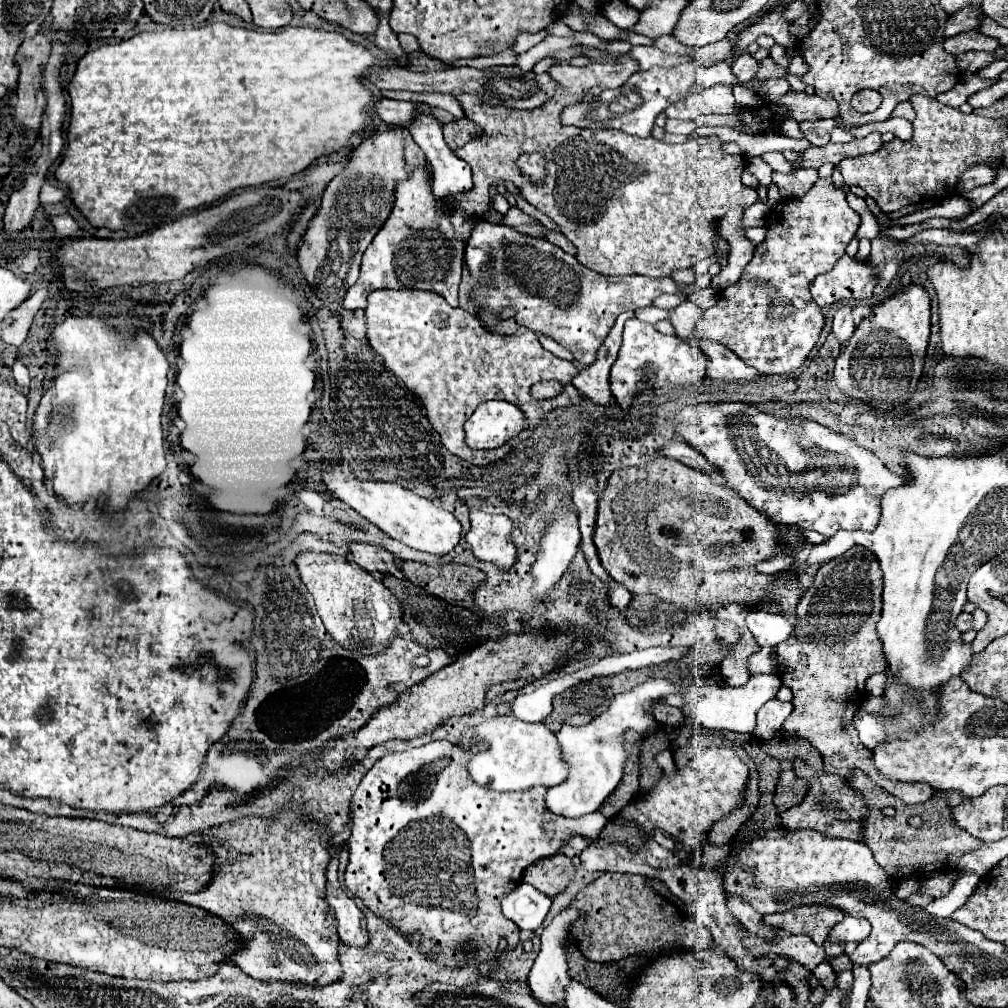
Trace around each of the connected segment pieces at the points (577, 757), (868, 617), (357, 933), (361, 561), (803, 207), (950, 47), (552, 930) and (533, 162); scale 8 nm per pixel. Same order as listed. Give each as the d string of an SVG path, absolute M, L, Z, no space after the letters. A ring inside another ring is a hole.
M650 678L626 692L620 692L612 698L606 712L592 718L588 724L572 726L564 722L560 728L558 742L562 744L566 762L570 764L570 776L566 784L548 788L546 792L546 808L554 814L566 816L566 818L580 818L584 814L592 814L600 810L600 806L606 802L606 798L616 790L616 786L622 780L624 774L624 762L626 762L626 748L624 748L624 732L633 729L643 736L648 736L656 731L658 723L651 714L644 712L642 700L646 698L658 698L660 694L672 694L670 680L658 680ZM636 721L643 721L643 724L636 724Z
M854 546L822 564L812 586L802 596L794 616L796 636L776 646L778 674L782 684L792 688L794 712L784 722L786 732L808 740L820 750L828 768L860 768L874 784L894 794L906 804L920 804L934 796L934 788L918 782L908 784L890 780L878 772L872 760L872 750L862 746L852 726L852 716L866 698L866 680L882 672L886 662L878 648L876 622L882 610L882 570L878 558L862 546Z
M328 868L326 872L326 902L334 910L334 918L338 922L338 936L346 944L362 946L368 940L368 930L366 930L366 918L364 912L356 906L352 898L348 898L346 890L338 882L336 872Z
M350 542L350 550L354 554L354 562L368 570L370 574L394 574L396 558L382 546L372 546L368 542Z
M832 178L820 180L822 184L816 182L804 196L778 202L776 224L780 228L768 228L764 242L756 246L754 256L746 264L740 280L722 290L722 300L718 300L704 312L704 318L694 330L696 338L720 342L760 374L792 374L804 364L806 356L816 346L824 326L824 314L812 300L808 286L818 274L834 268L836 260L844 256L848 242L860 226L860 214L850 208L842 188L836 188Z
M978 30L960 32L960 34L956 34L956 36L952 36L952 38L948 38L944 42L944 48L950 54L954 54L954 56L958 56L962 52L968 52L968 50L986 50L986 52L992 52L998 46L1000 46L1000 42L996 38L986 36L986 34L978 32Z
M566 906L566 908L562 908L554 918L552 918L552 922L544 928L544 932L542 932L542 946L540 946L540 952L538 952L538 956L536 956L536 960L534 960L534 966L532 966L532 970L530 970L530 974L528 974L528 986L530 986L530 990L532 990L532 996L538 1000L538 1002L542 1002L542 1004L546 1004L546 1006L558 1006L558 1004L562 1004L562 992L564 992L564 988L566 988L566 984L570 982L570 976L568 976L568 962L566 962L566 940L568 940L568 934L570 934L570 928L574 926L574 922L578 920L578 916L580 916L580 912L578 912L578 908L574 908L574 906Z
M524 154L518 158L518 166L522 166L524 174L532 178L532 182L542 182L544 176L544 158L542 154Z

